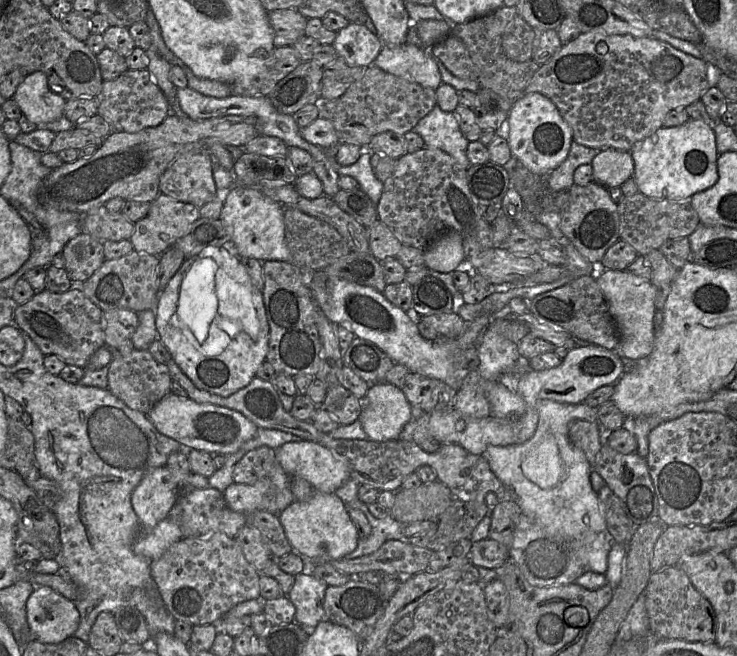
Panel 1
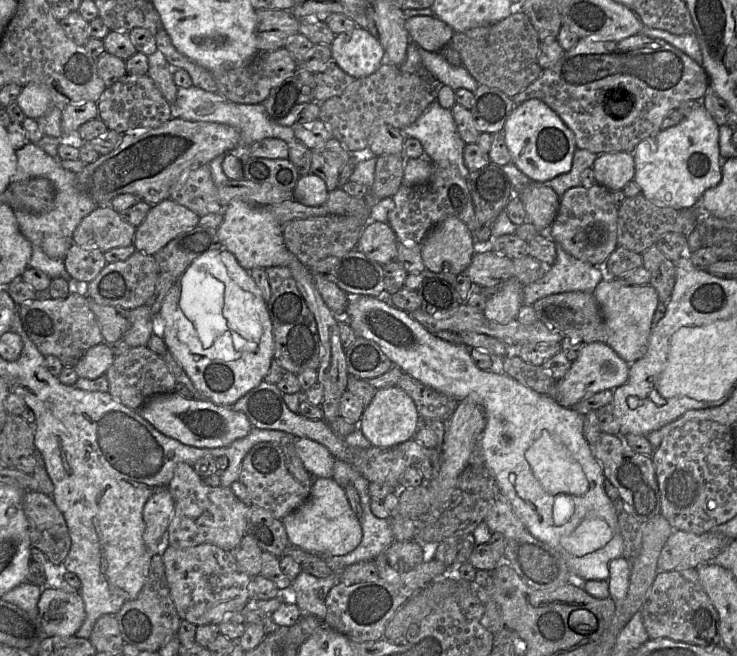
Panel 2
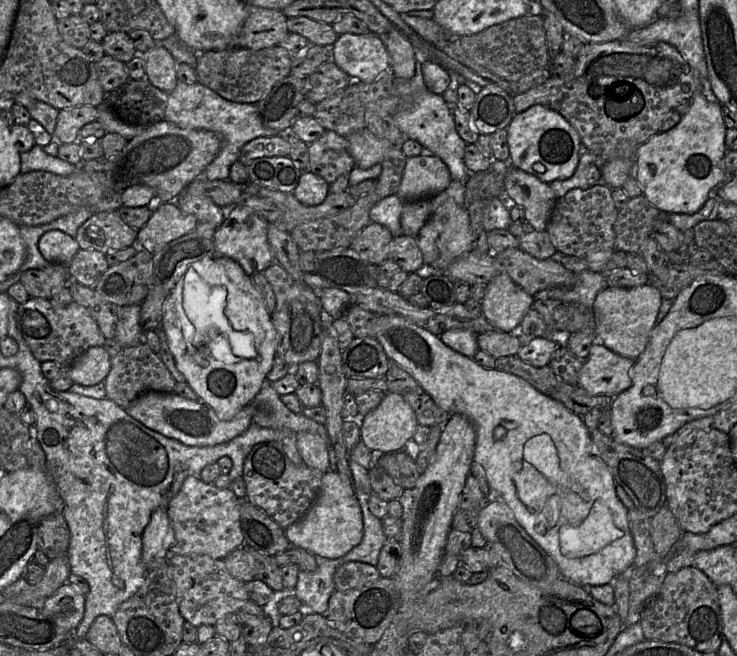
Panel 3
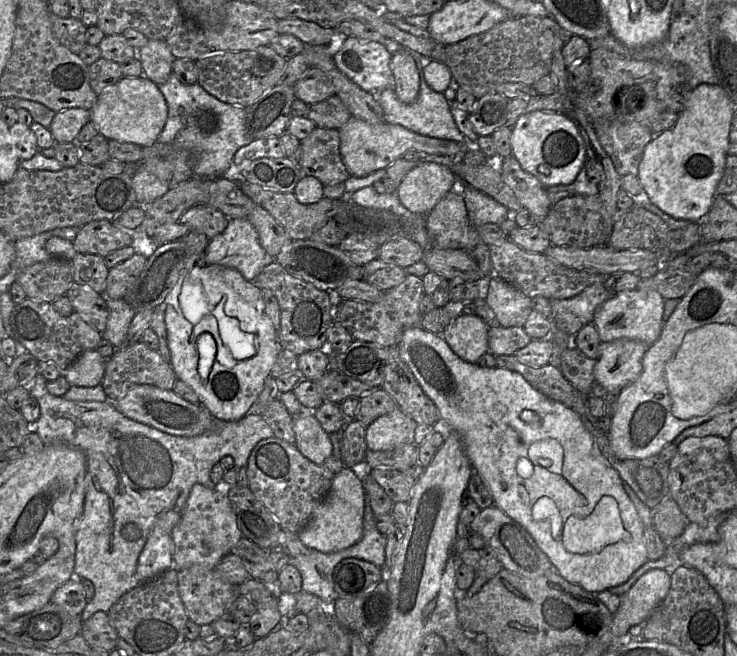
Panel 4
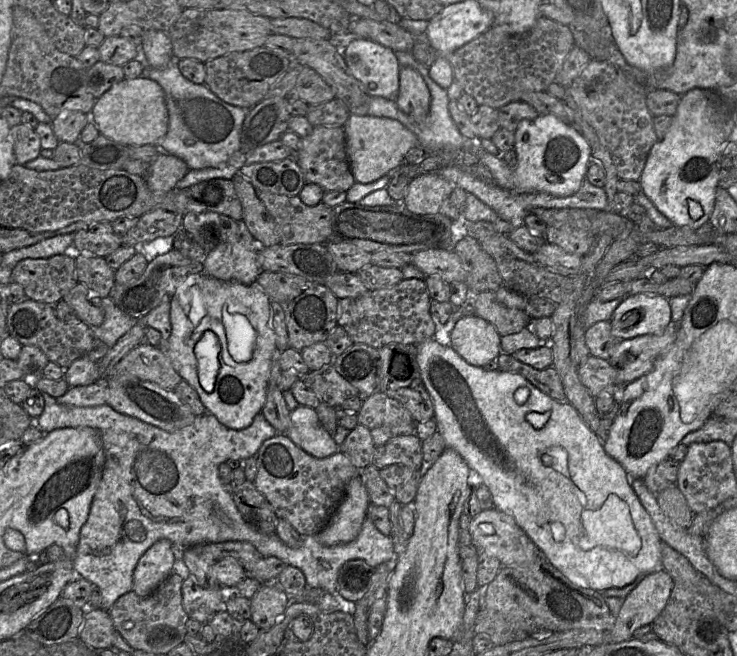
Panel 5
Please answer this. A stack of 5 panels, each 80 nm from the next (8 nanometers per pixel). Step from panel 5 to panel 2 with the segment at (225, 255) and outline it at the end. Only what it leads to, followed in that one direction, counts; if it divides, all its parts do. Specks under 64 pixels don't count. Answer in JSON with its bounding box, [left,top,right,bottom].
[217,200,293,271]

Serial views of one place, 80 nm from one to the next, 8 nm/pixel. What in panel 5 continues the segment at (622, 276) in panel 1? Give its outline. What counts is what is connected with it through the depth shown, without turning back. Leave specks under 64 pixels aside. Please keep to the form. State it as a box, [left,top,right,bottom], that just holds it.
[610,294,671,340]

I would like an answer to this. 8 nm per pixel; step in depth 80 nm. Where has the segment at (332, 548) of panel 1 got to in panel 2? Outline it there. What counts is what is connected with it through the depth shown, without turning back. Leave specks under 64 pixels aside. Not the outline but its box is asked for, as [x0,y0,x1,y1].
[281,477,362,557]

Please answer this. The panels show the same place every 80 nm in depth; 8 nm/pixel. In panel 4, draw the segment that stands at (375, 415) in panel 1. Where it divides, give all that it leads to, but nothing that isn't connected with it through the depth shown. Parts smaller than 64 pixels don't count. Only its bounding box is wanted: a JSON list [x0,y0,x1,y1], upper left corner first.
[366,408,416,450]

